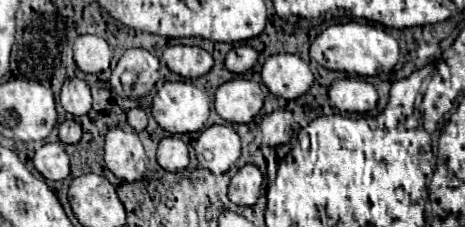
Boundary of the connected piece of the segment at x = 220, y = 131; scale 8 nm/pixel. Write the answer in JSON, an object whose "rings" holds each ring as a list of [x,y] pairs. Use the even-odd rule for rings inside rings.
{"rings":[[[210,126],[198,136],[194,150],[204,168],[212,174],[224,174],[240,158],[240,138],[232,126]]]}

